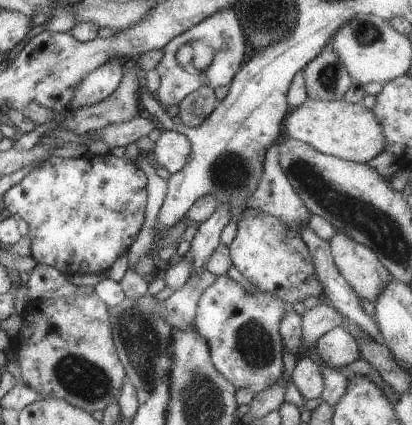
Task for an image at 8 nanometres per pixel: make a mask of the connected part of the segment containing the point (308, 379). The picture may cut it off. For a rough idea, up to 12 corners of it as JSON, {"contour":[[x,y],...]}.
{"contour":[[298,359],[291,381],[306,400],[325,388],[320,366]]}

